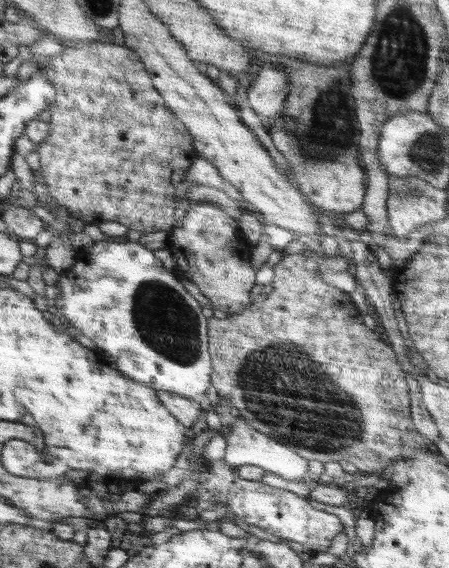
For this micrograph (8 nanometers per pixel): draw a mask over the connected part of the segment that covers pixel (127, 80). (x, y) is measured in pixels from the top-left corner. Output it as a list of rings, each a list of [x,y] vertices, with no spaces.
[[[77,41],[73,44],[66,44],[62,54],[57,54],[49,58],[48,66],[40,68],[40,73],[47,77],[49,82],[53,83],[55,89],[55,100],[49,103],[51,129],[50,135],[39,143],[38,153],[40,157],[40,171],[45,177],[50,195],[61,206],[66,206],[74,217],[82,220],[85,224],[99,224],[102,221],[118,221],[129,230],[141,231],[144,234],[156,233],[156,231],[169,231],[173,229],[174,210],[180,207],[176,201],[174,202],[174,193],[176,187],[182,183],[186,172],[198,157],[193,146],[193,137],[186,129],[186,126],[174,115],[174,112],[165,104],[164,99],[156,88],[153,86],[151,77],[146,71],[144,64],[140,61],[140,57],[136,52],[120,45],[112,45],[100,42],[83,42]]]

